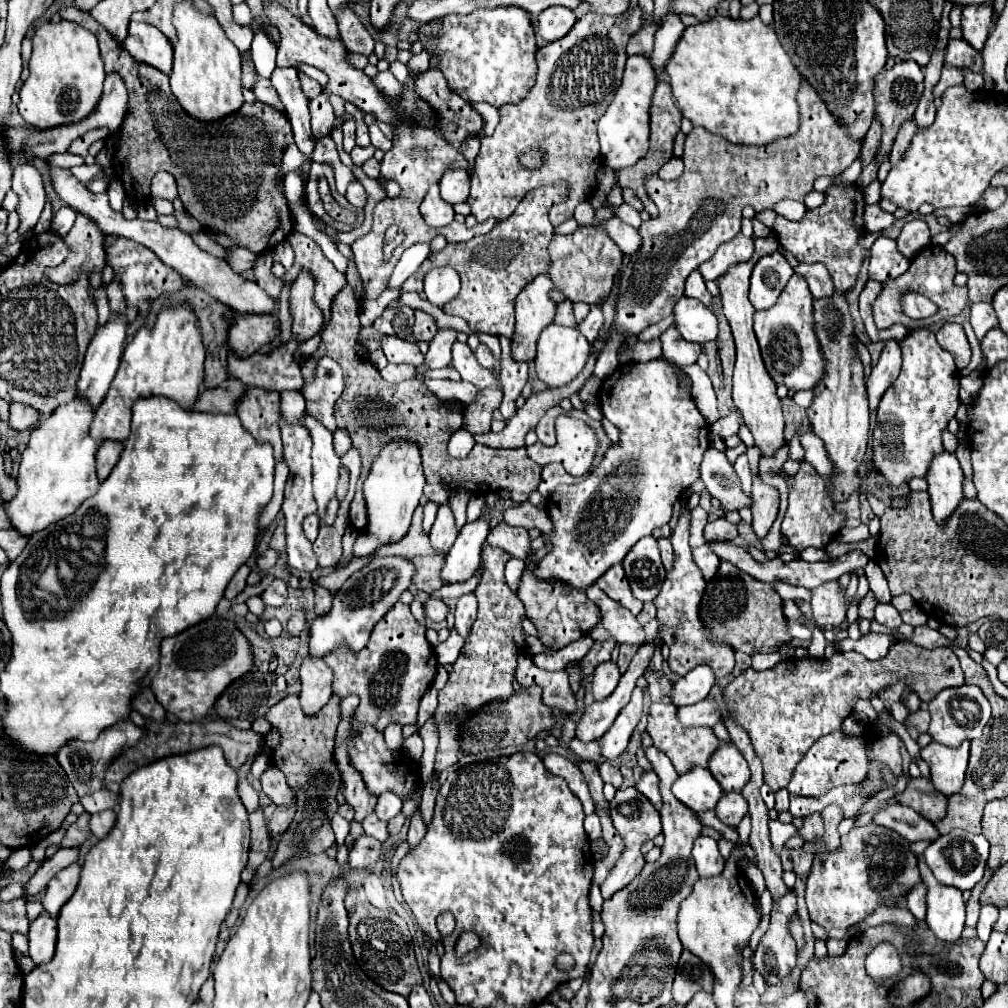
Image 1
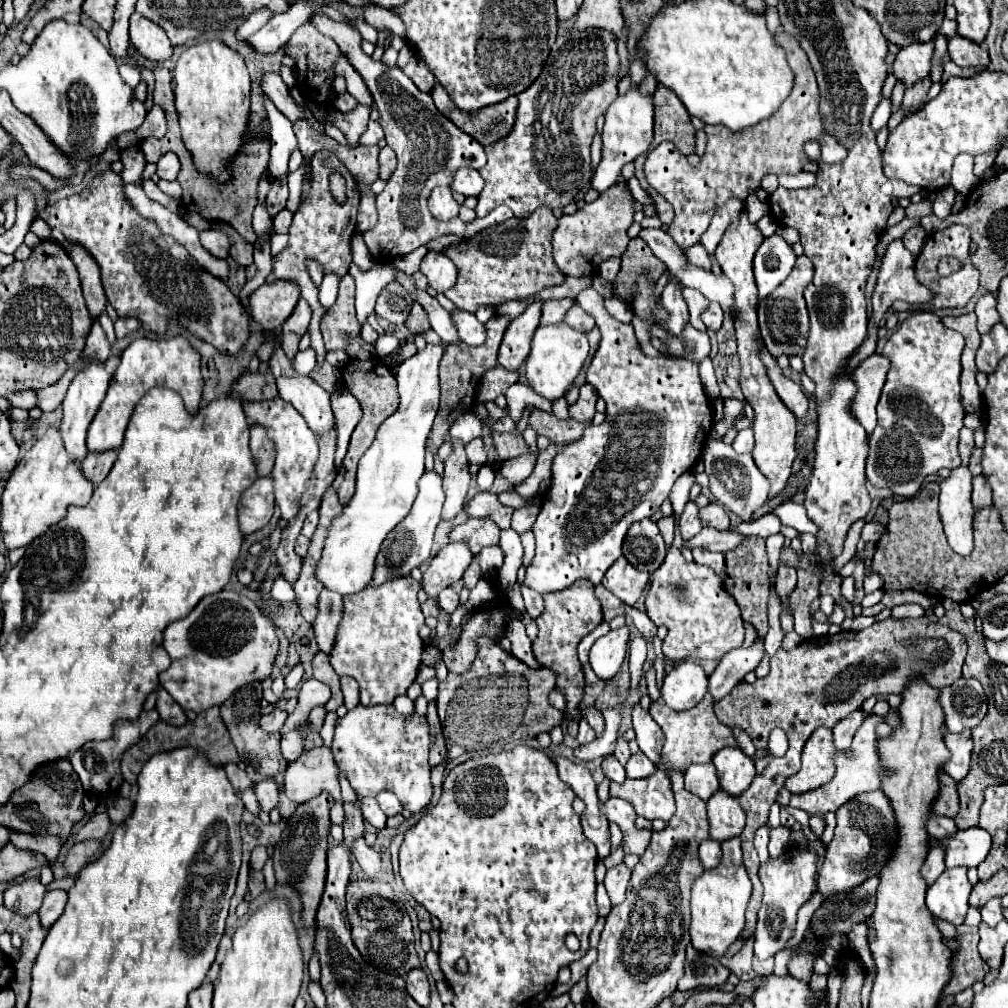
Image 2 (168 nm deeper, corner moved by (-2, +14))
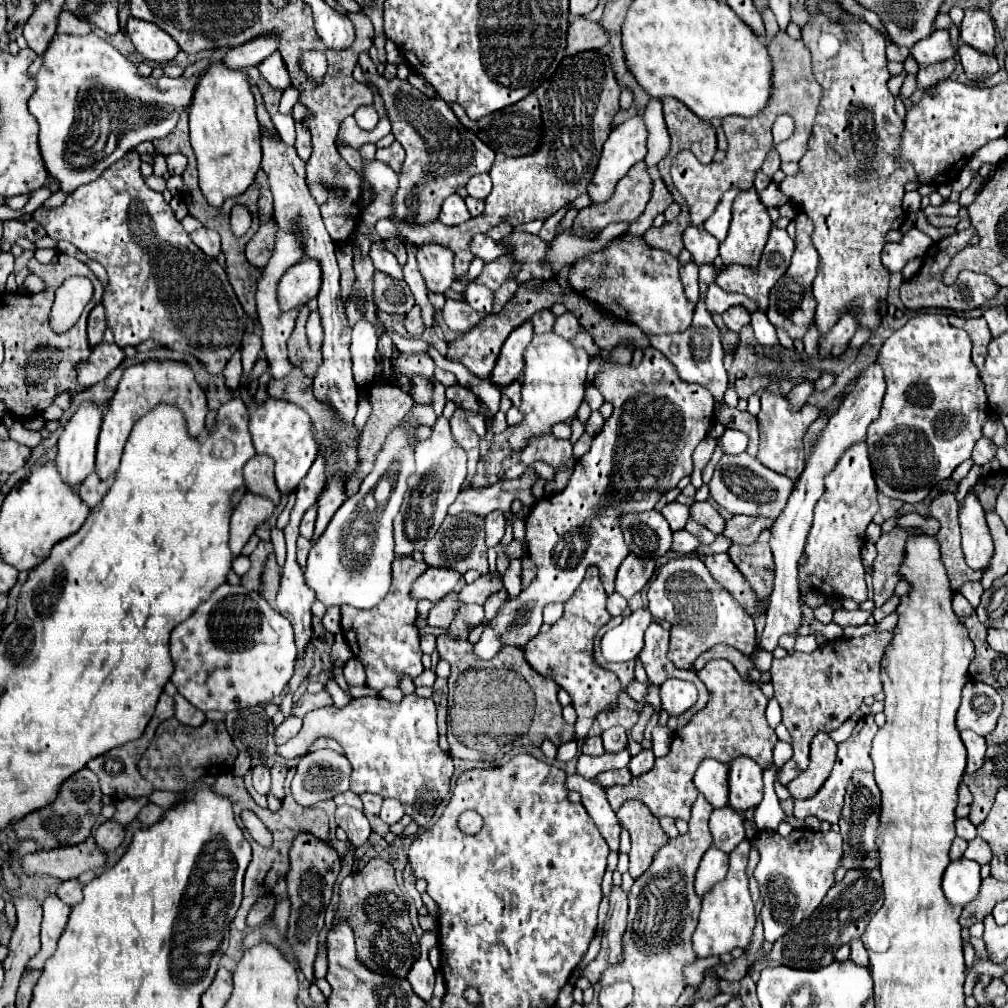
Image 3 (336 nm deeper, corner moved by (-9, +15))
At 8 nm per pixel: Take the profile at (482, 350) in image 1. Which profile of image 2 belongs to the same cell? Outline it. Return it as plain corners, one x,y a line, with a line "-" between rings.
453,309
451,319
453,319
453,325
455,325
461,341
465,341
467,345
481,345
485,341
485,329
473,313

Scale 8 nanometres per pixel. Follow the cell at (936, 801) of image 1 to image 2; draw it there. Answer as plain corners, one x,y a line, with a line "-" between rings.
941,773
939,779
941,779
941,791
939,791
939,797
933,803
933,813
945,815
945,817
955,817
957,811
959,811
957,783
947,773

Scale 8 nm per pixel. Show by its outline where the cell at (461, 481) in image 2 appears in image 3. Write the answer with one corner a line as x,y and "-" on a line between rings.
458,408
458,410
454,412
454,416
450,418
450,428
452,428
452,436
454,436
456,444
458,444
458,446
466,452
466,456
468,456
468,476
466,476
466,480
464,480
464,484
462,484
462,490
464,490
464,488
468,488
468,486
472,484
472,478
474,478
474,474
476,474
476,464
478,464
478,460
480,460
480,456
478,456
478,436
476,436
474,430
468,426
462,408

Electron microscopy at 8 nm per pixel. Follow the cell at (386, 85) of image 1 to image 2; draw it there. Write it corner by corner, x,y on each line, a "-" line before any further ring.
315,11
311,15
311,25
321,35
333,39
341,47
343,55
349,59
353,69
363,77
379,111
385,141
397,153
399,159
395,173
387,181
387,187
375,199
379,221
373,229
363,233
365,245
369,247
377,263
393,261
441,235
453,233
461,237
473,237
485,231
487,227
499,225
513,217
513,211
509,207
497,207
487,217
475,219
473,223
463,223
461,219
453,219
447,223
437,221
427,209
427,199
431,191
437,185
443,185
443,177
453,177
453,173
461,167
473,167
473,169
485,167
487,157
483,147
473,137
463,133
457,125
453,125
447,117
443,117
437,111
431,95
419,91
415,83
399,67
385,67
381,61
373,61
369,55
365,55
361,49
361,37
357,29
349,27
347,23
333,21
321,11

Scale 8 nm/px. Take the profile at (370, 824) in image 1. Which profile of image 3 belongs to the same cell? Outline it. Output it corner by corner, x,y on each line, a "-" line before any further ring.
362,794
360,798
364,802
364,812
366,814
380,814
382,796
378,796
378,794

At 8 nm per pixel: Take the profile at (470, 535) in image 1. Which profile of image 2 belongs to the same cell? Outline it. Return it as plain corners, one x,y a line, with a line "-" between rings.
449,543
443,547
429,563
427,571
423,573
421,587
429,597
437,597
441,589
459,581
469,567
473,553
465,543

